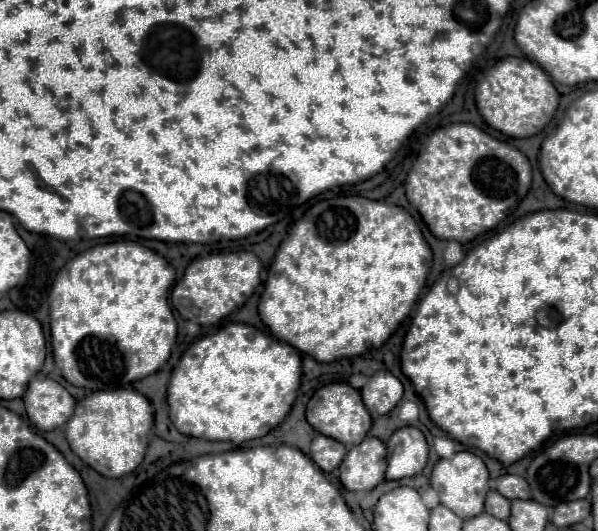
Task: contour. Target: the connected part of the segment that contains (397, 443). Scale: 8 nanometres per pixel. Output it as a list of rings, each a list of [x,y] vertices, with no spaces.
[[[418,427],[394,431],[388,447],[386,479],[404,479],[420,473],[428,461],[428,443]]]

